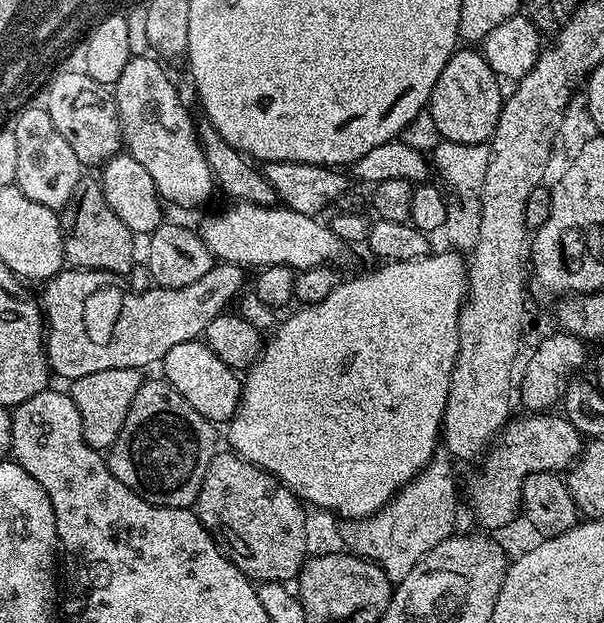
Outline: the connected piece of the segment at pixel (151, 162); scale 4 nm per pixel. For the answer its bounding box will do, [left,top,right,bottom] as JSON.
[114,55,214,208]

